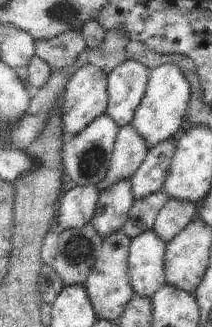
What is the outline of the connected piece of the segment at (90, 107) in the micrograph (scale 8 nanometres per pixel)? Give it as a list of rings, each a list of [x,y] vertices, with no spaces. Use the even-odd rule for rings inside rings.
[[[82,66],[66,84],[60,105],[64,133],[76,135],[107,110],[107,74],[100,67]]]

